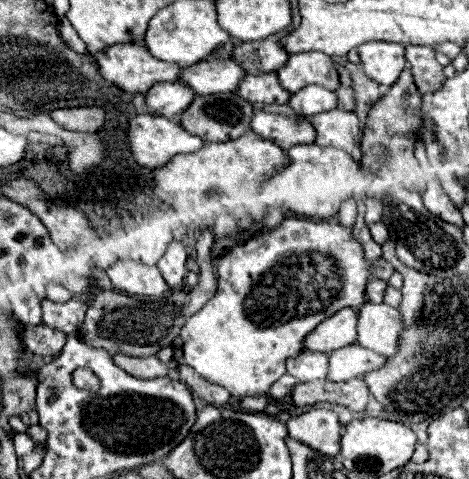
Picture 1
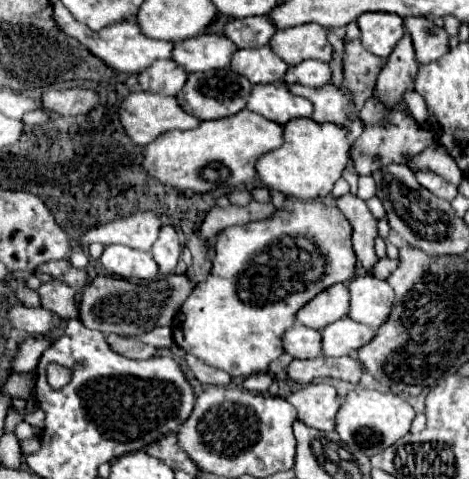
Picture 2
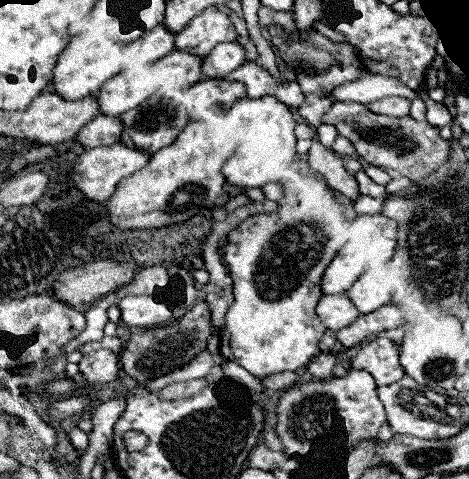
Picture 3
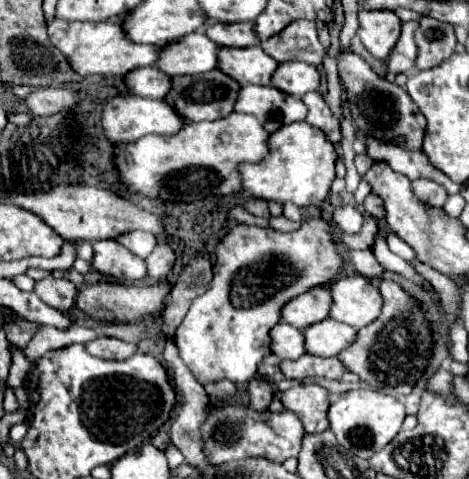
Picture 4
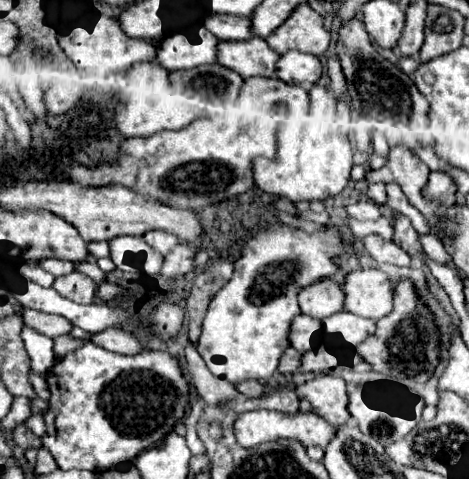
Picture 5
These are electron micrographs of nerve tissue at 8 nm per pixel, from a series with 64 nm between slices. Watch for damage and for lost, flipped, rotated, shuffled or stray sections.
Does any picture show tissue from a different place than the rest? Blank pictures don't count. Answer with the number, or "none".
none

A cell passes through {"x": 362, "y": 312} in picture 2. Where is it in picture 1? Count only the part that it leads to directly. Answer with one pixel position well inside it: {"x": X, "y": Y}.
{"x": 380, "y": 327}

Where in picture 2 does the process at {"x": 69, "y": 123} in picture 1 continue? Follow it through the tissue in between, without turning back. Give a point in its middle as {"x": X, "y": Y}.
{"x": 66, "y": 102}

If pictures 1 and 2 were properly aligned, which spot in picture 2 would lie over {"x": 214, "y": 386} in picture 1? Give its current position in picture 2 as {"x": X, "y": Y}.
{"x": 214, "y": 366}

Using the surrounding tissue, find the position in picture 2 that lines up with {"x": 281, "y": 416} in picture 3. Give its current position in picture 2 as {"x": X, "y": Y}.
{"x": 201, "y": 414}

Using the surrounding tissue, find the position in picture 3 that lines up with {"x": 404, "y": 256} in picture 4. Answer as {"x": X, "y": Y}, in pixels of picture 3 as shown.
{"x": 391, "y": 180}

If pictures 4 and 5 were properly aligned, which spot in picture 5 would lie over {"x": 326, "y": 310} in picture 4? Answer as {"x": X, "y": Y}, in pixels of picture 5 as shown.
{"x": 348, "y": 301}

